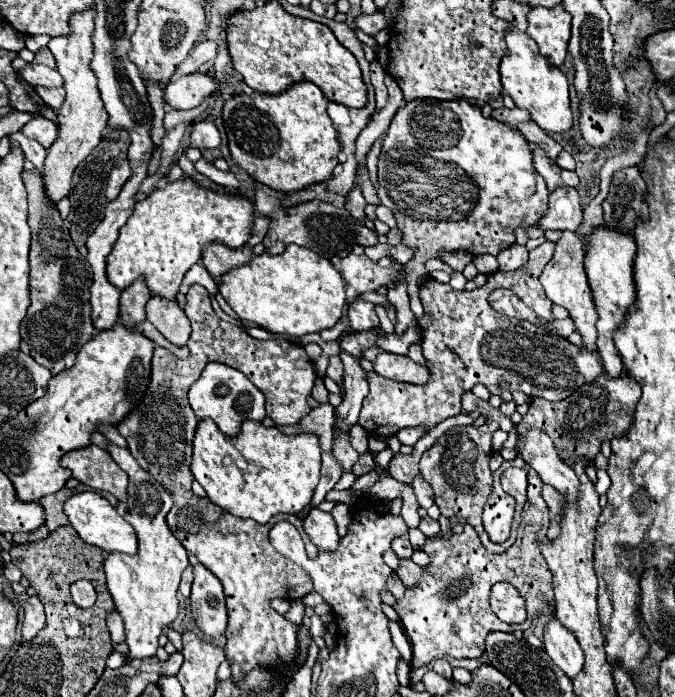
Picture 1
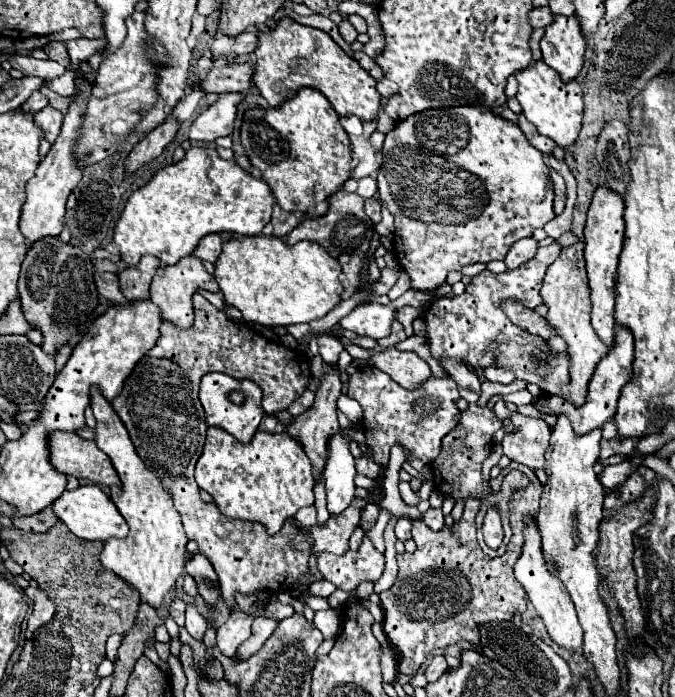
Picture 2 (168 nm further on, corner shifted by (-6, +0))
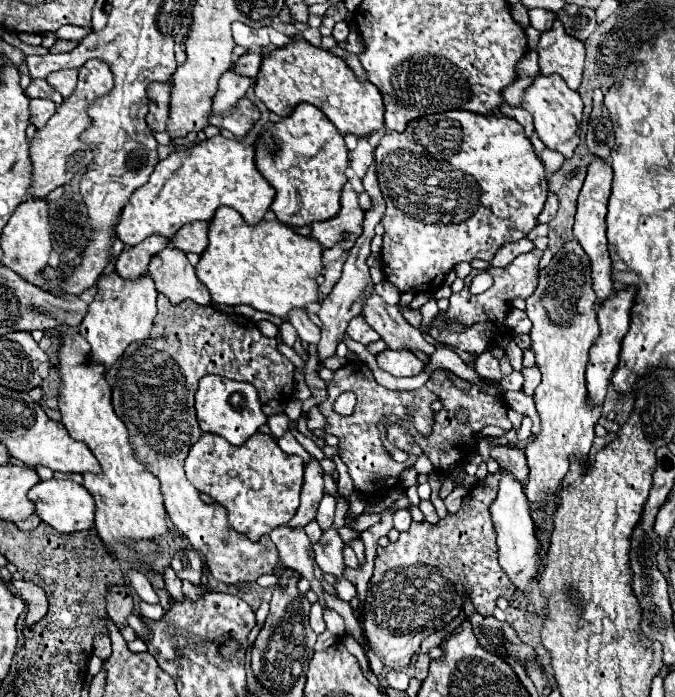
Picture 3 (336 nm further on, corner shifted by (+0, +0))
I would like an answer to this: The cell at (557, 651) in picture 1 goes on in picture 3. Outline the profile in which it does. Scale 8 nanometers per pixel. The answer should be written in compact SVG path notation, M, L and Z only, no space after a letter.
M510 470L500 472L500 486L498 486L498 496L490 506L490 516L494 522L496 530L496 546L498 546L498 562L508 574L508 578L518 586L518 588L528 588L530 582L534 580L536 572L542 566L540 560L540 544L534 536L534 524L528 512L528 498L524 494L524 486L514 478Z

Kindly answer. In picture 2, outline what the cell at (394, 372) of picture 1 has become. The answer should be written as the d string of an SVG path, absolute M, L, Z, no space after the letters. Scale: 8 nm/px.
M386 350L368 360L370 366L386 372L390 378L394 378L402 388L414 390L420 388L430 376L432 370L426 360L422 360L414 352L398 352L398 350Z

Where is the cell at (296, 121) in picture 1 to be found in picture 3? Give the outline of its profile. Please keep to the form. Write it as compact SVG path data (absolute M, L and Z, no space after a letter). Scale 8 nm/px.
M298 104L294 112L280 122L276 122L268 132L264 132L256 142L256 166L264 178L276 188L276 198L270 210L276 218L288 226L308 226L312 222L330 220L340 212L340 192L348 182L344 170L348 166L348 148L336 126L312 104Z

